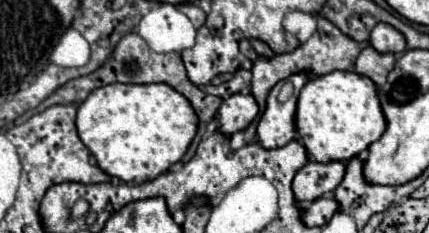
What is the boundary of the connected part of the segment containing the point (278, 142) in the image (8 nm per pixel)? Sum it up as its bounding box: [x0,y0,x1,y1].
[256,75,310,149]

